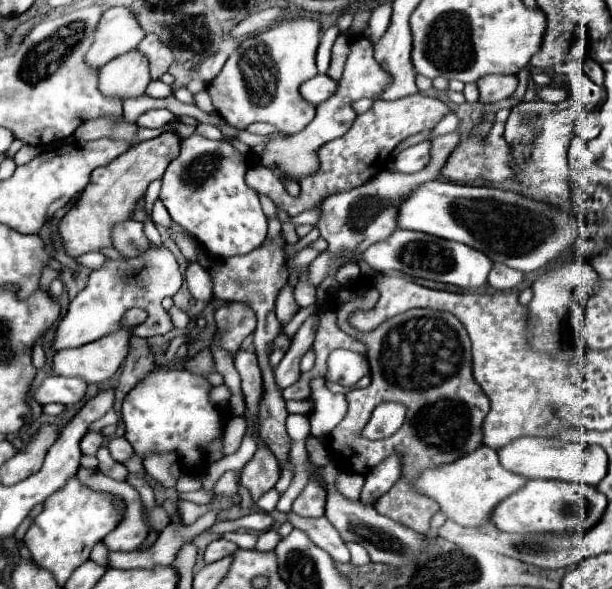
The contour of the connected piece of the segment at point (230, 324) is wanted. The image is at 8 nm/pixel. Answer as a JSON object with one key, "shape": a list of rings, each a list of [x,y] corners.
{"shape":[[[225,302],[215,312],[217,328],[221,330],[221,346],[233,356],[243,338],[255,330],[255,312],[243,302]]]}

